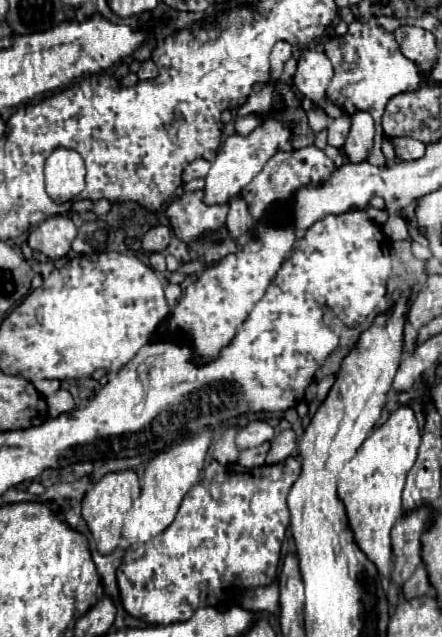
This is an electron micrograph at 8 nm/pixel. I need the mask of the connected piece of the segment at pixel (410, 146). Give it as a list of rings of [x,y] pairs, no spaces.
[[[394,137],[392,145],[394,145],[398,159],[418,159],[424,155],[424,149],[426,149],[424,143],[410,139],[410,137]]]

